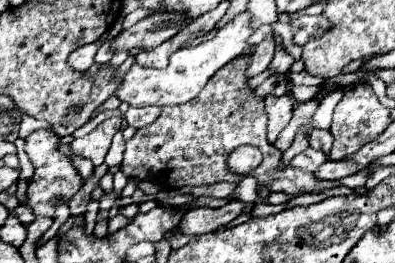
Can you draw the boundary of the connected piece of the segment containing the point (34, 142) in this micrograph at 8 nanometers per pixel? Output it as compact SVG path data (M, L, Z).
M38 129L26 137L24 151L28 153L32 165L34 165L34 179L28 185L26 191L26 203L34 215L54 215L54 205L50 203L54 195L62 195L64 201L70 201L70 197L79 191L84 184L83 179L78 175L76 167L72 165L72 159L58 149L58 137L52 137L52 131Z

